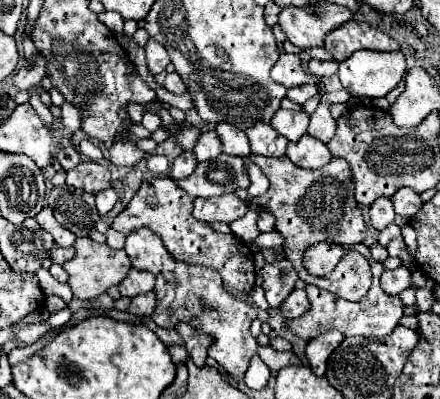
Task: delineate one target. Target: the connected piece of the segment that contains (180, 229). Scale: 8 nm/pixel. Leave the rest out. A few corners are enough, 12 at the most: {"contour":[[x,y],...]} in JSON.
{"contour":[[170,177],[142,181],[112,221],[148,227],[174,259],[214,267],[226,289],[252,291],[252,249],[194,219]]}

